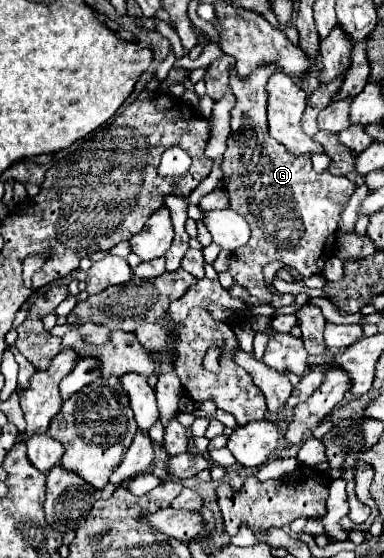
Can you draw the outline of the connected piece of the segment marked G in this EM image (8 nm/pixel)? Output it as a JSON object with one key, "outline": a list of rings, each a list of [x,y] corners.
{"outline":[[[259,66],[247,78],[231,76],[229,86],[231,86],[233,94],[237,98],[237,104],[231,110],[231,134],[229,134],[229,140],[227,140],[227,152],[225,152],[223,162],[221,162],[223,186],[229,194],[229,206],[235,212],[243,214],[243,218],[247,218],[247,222],[251,226],[251,240],[245,246],[241,246],[239,250],[231,252],[229,274],[251,296],[259,298],[268,305],[271,304],[272,295],[268,291],[264,280],[263,268],[265,268],[265,264],[269,264],[273,260],[279,260],[285,266],[295,268],[303,278],[311,278],[313,274],[323,272],[325,262],[333,256],[333,250],[335,250],[341,206],[355,192],[355,184],[351,180],[347,180],[345,176],[333,176],[329,172],[317,174],[313,170],[309,154],[293,156],[285,150],[285,146],[281,146],[279,142],[275,142],[269,136],[267,114],[265,114],[265,106],[267,106],[265,84],[267,84],[267,80],[273,72],[275,72],[275,66]]]}

